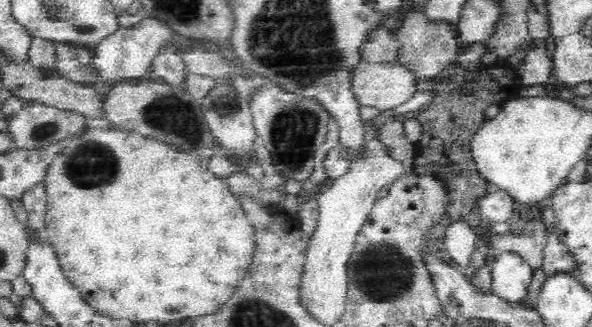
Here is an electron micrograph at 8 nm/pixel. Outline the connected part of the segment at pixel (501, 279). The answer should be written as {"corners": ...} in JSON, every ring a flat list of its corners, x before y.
{"corners":[[501,252,492,271,492,293,518,310,525,307,534,270,515,253]]}

